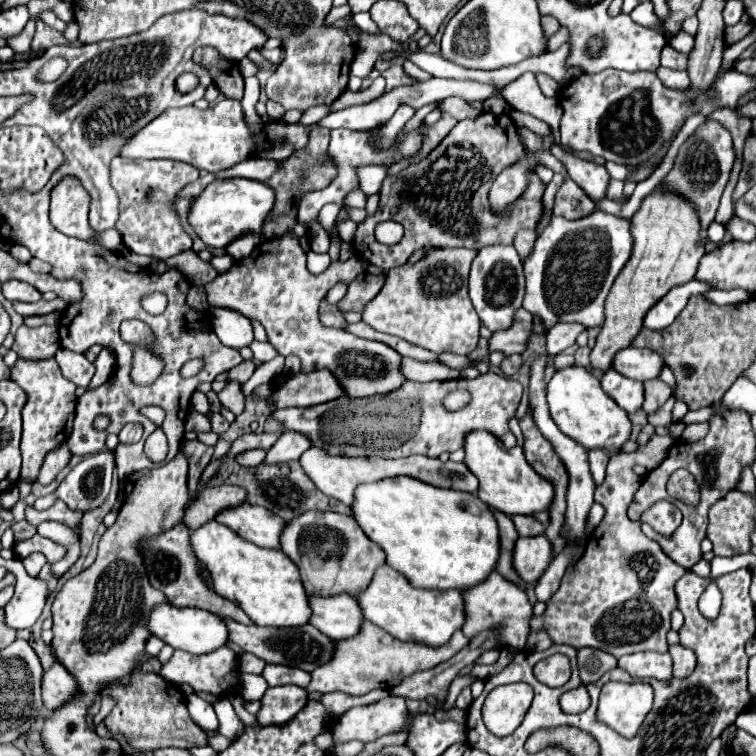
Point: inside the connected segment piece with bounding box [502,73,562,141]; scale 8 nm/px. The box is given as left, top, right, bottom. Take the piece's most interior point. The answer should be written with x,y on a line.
524,95

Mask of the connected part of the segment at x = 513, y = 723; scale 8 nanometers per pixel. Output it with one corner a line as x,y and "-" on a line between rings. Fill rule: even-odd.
510,683
492,689
482,707
484,725
498,737
510,735
524,721
532,699
534,691
528,683

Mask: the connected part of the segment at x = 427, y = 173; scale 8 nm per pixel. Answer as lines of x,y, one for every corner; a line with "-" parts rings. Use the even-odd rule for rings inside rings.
484,111
476,119
460,121
428,157
408,165
402,173
396,175
392,185
382,185
378,211
358,223
352,239
354,253
364,257
370,265
388,271
392,267
404,265
408,257
419,249
480,249
498,241
512,243
516,231
534,229
538,225
542,215
540,201
544,185
536,175
532,175
528,191
516,201
508,219
500,219
492,213
488,205
488,189
492,185
492,177
496,177
500,169
516,163
522,155
524,145
516,125
508,115
494,115
-
392,205
400,205
396,215
390,213
-
388,217
396,219
404,227
404,237
396,245
380,245
374,239
374,227

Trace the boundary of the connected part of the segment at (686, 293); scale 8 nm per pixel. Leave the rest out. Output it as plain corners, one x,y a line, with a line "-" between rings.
688,281
684,285
678,285
678,287
672,287
666,297
662,297
650,311
648,315
644,317
644,327
646,329
666,329
668,325
672,325
672,321
678,317
678,313
684,309
686,301
690,295
694,293
706,293
706,291
712,291
714,285
708,285
706,281

